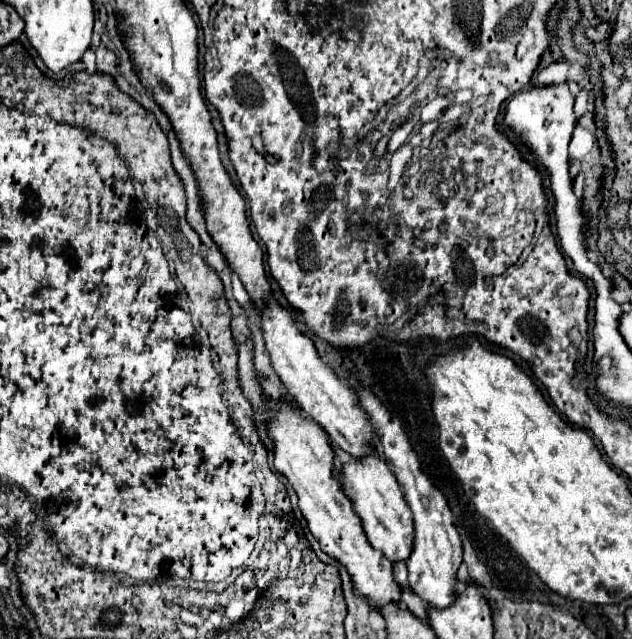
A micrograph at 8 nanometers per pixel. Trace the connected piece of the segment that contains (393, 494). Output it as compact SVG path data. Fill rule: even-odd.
M371 454L363 460L353 458L351 464L343 466L343 488L353 500L353 510L363 520L363 528L371 546L381 550L391 562L407 560L413 550L413 538L415 538L413 512L405 502L403 492L389 464L383 462L379 454Z

